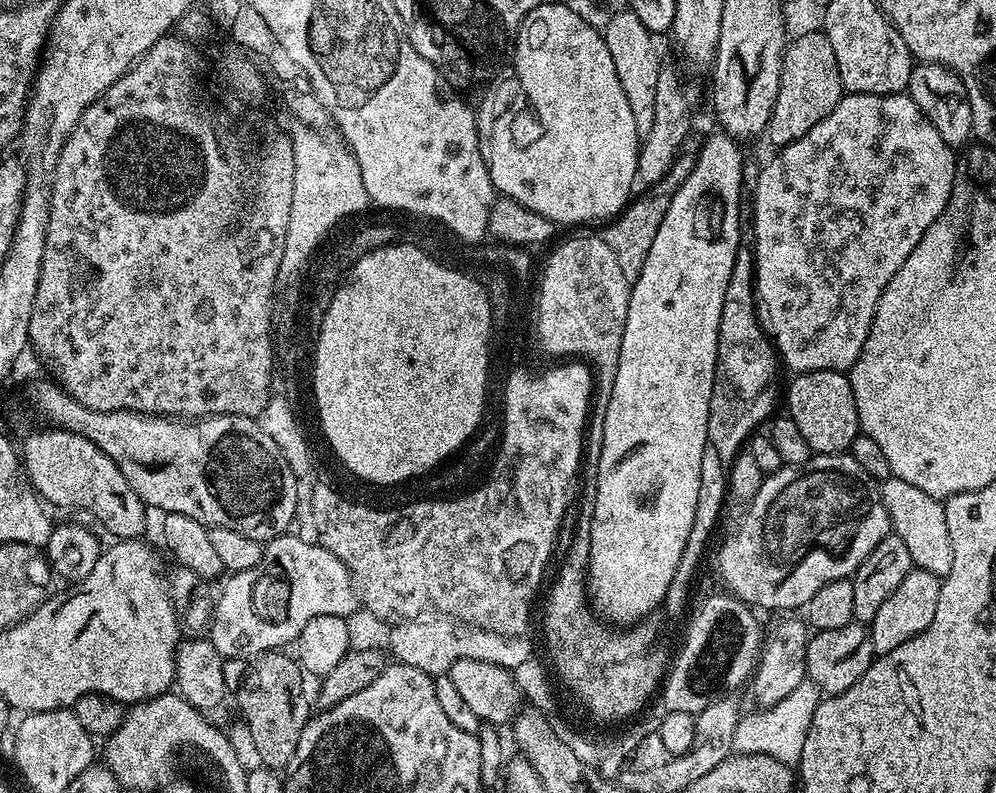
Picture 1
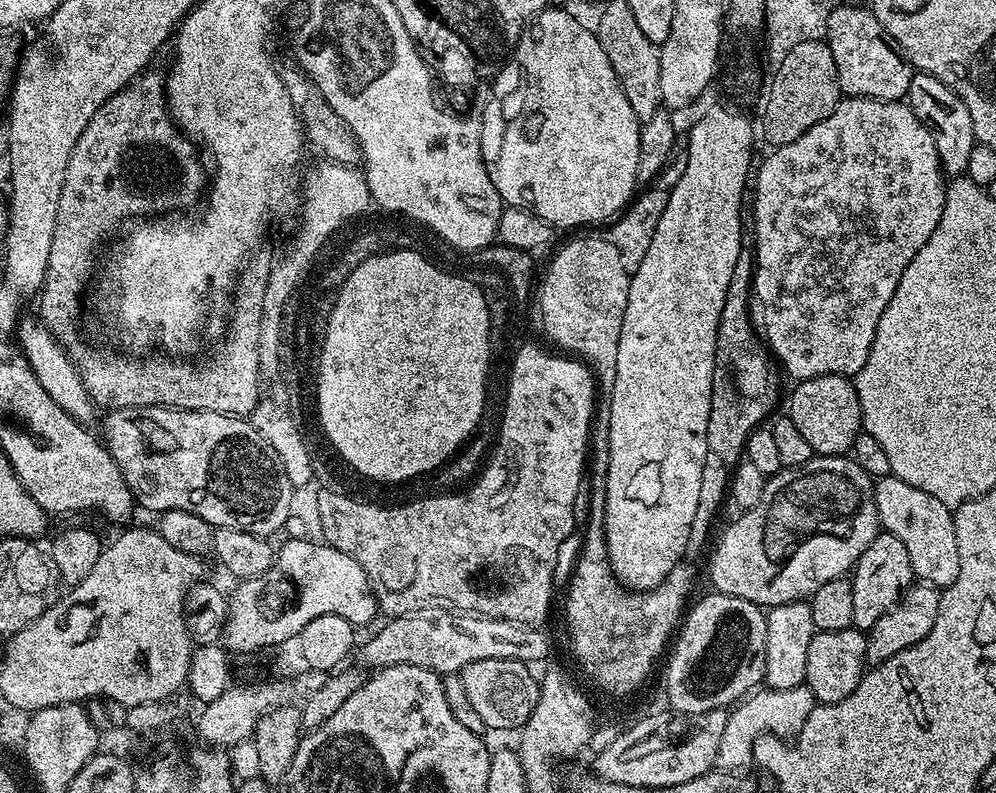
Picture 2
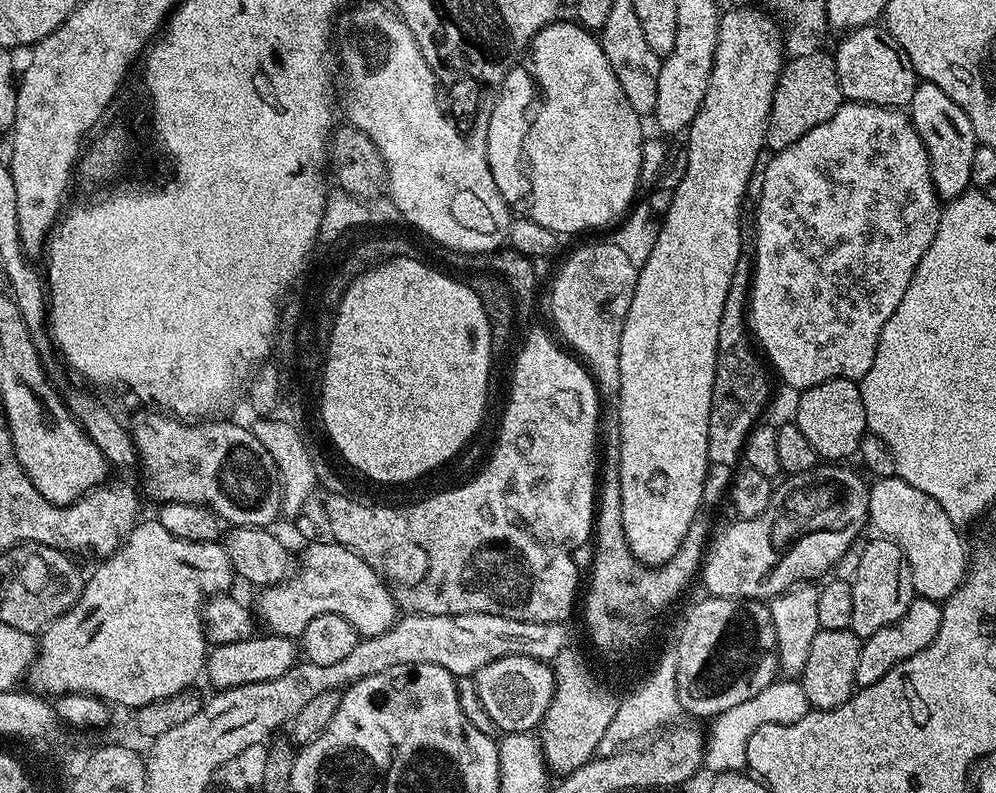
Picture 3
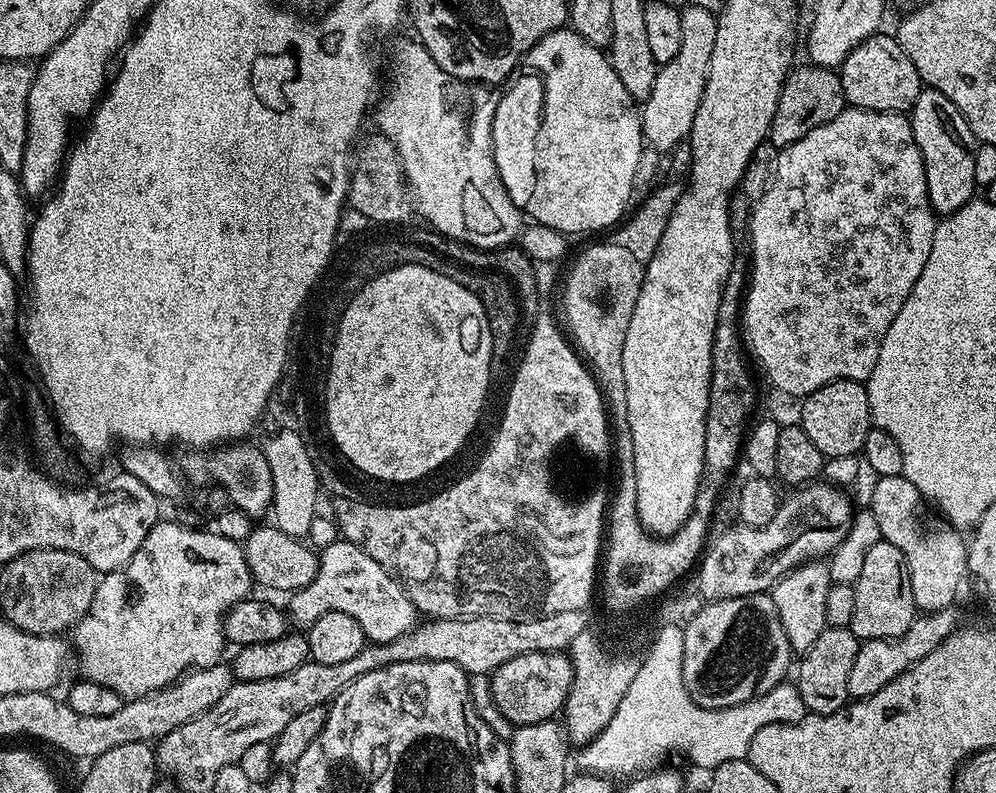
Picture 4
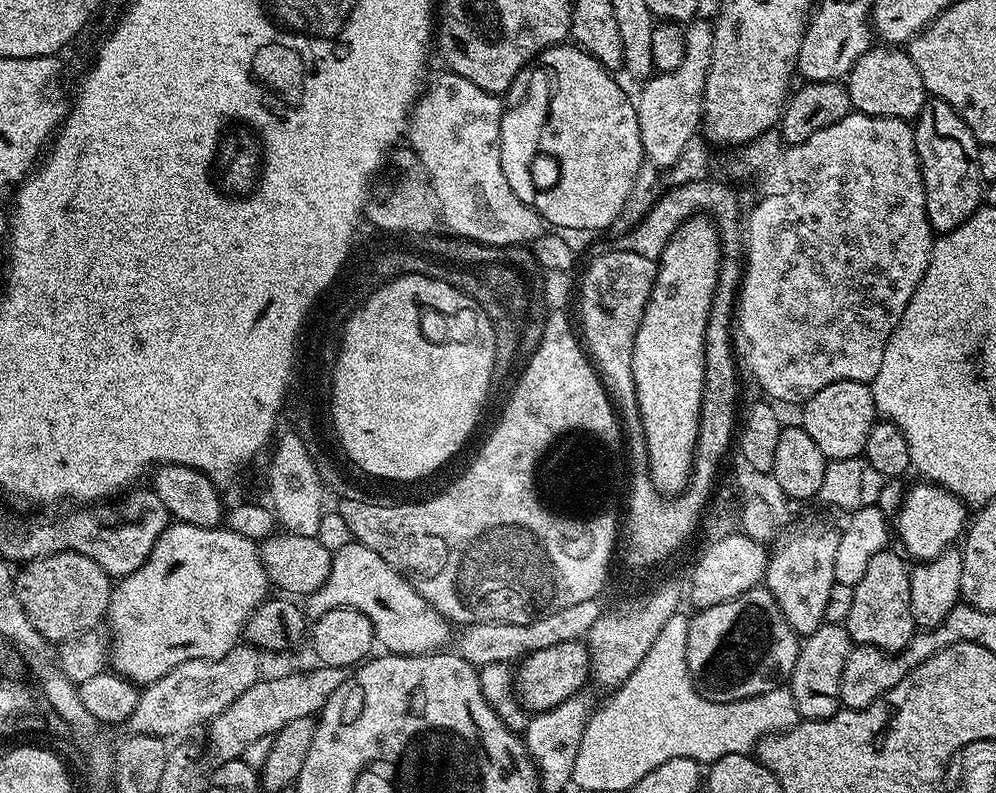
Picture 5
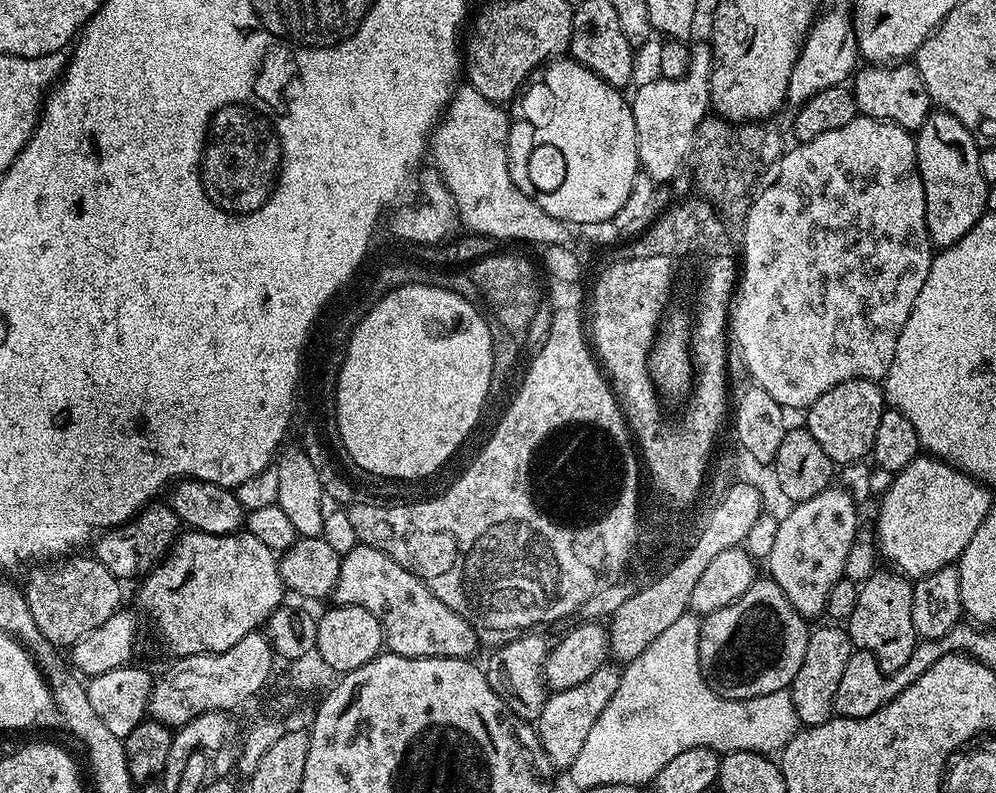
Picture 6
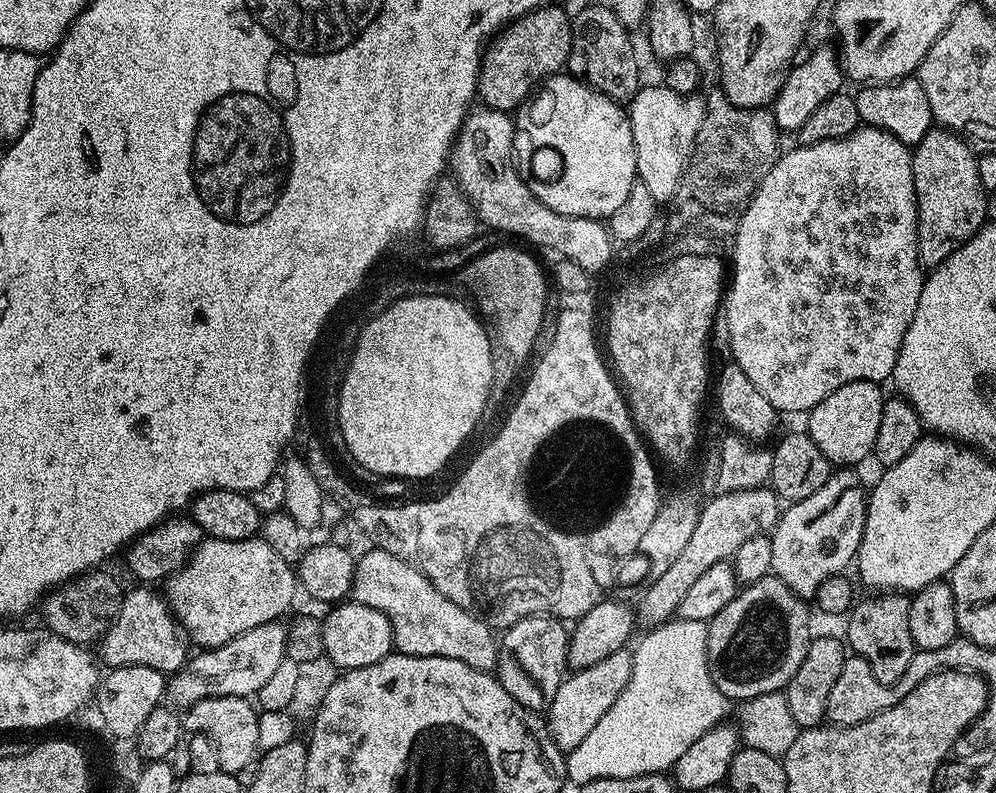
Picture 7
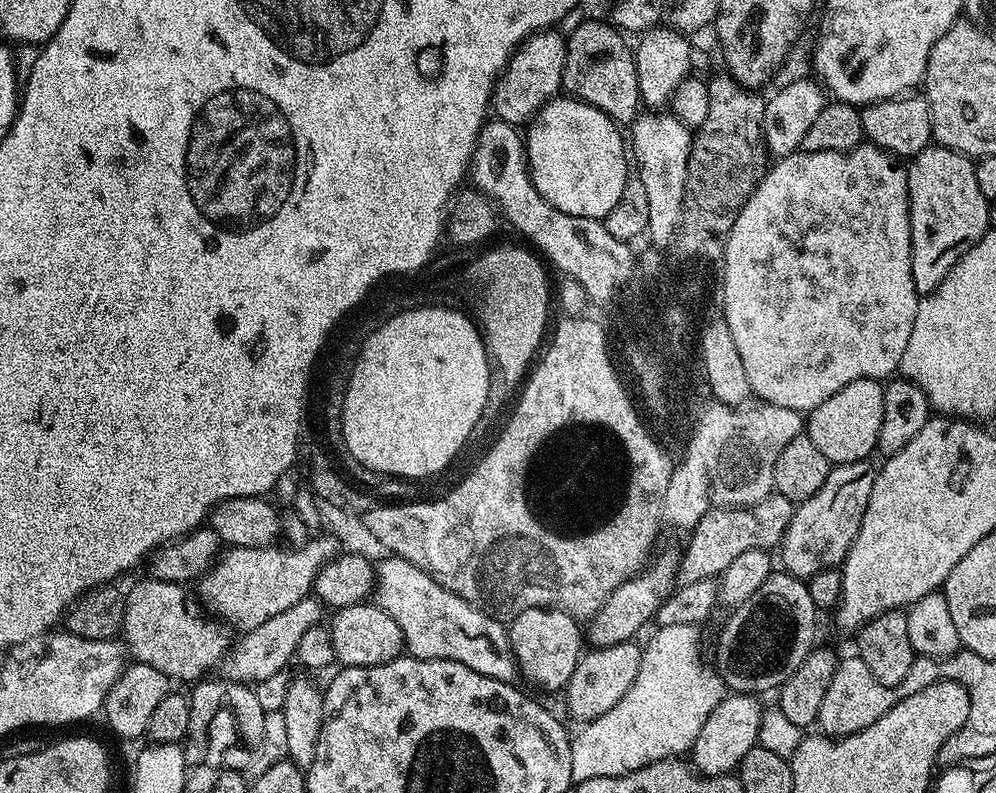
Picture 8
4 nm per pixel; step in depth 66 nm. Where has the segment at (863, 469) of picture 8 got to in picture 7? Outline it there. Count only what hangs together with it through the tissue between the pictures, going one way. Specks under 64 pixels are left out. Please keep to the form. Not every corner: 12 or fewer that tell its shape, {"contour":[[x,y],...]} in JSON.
{"contour":[[848,466],[789,503],[771,575],[805,602],[860,549],[866,488]]}

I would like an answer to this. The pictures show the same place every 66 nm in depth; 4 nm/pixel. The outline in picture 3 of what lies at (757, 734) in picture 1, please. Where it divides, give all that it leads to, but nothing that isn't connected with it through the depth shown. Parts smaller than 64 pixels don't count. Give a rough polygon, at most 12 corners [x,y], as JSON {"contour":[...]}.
{"contour":[[777,678],[706,732],[703,767],[741,771],[758,726],[809,711],[799,679]]}

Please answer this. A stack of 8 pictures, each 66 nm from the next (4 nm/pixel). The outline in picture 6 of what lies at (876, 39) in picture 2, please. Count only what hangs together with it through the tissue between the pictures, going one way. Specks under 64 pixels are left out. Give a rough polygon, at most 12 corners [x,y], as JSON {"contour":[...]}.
{"contour":[[915,63],[862,68],[857,109],[918,130],[933,103]]}

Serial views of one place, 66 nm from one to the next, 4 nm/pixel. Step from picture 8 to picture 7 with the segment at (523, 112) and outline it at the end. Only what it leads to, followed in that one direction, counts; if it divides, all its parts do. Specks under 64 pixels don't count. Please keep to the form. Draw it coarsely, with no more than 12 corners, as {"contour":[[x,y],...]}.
{"contour":[[535,8],[500,29],[476,80],[509,114],[567,65],[572,21]]}

